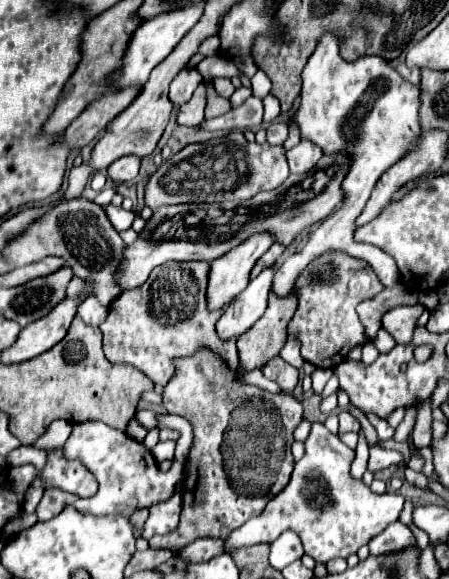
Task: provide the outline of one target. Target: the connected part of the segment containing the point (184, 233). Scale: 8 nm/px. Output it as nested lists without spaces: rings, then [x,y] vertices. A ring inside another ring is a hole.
[[[333,153],[333,155],[323,155],[323,159],[307,173],[303,175],[289,175],[283,185],[279,185],[273,191],[263,191],[247,201],[225,201],[225,203],[187,203],[187,205],[169,205],[155,209],[153,217],[145,223],[143,233],[139,233],[139,239],[131,245],[125,245],[125,253],[121,259],[121,269],[117,271],[117,285],[121,289],[133,289],[139,287],[147,281],[149,273],[163,265],[165,261],[215,261],[217,257],[225,255],[239,243],[243,243],[249,235],[269,231],[275,235],[275,239],[283,245],[289,245],[299,231],[305,227],[311,227],[317,221],[323,221],[329,217],[345,199],[341,181],[345,179],[345,173],[349,173],[349,157],[345,153]]]

